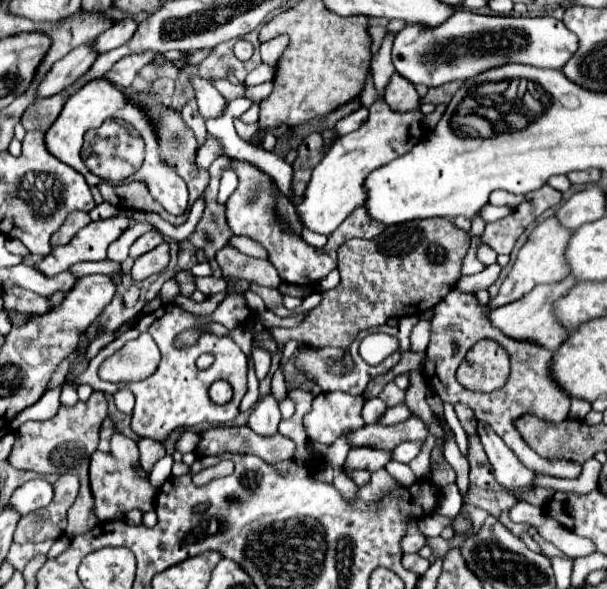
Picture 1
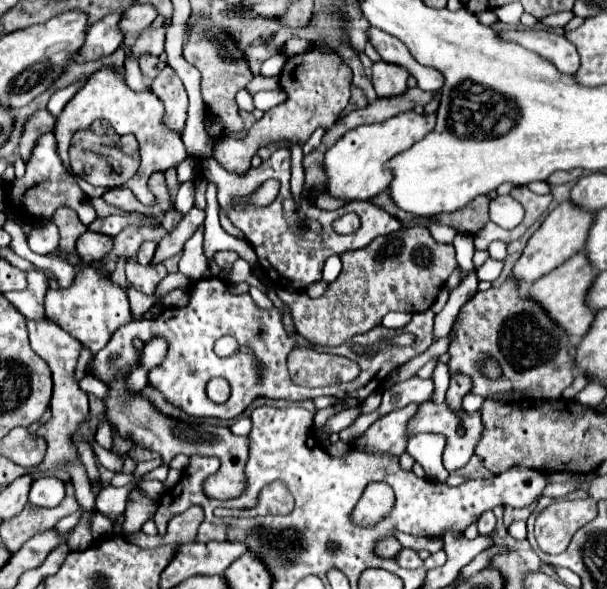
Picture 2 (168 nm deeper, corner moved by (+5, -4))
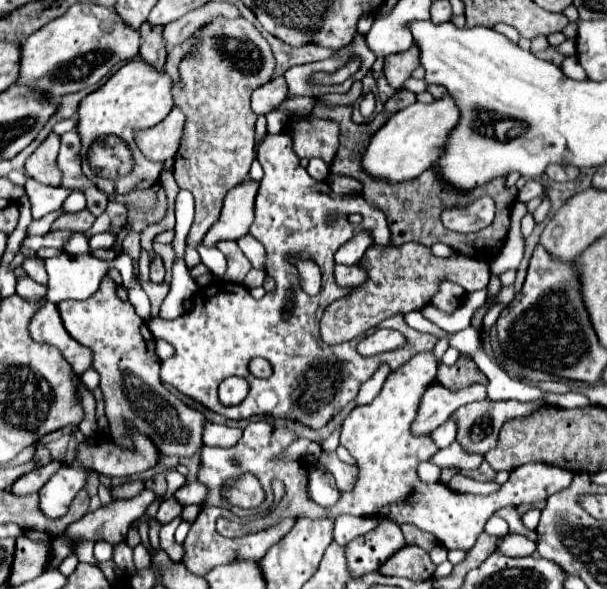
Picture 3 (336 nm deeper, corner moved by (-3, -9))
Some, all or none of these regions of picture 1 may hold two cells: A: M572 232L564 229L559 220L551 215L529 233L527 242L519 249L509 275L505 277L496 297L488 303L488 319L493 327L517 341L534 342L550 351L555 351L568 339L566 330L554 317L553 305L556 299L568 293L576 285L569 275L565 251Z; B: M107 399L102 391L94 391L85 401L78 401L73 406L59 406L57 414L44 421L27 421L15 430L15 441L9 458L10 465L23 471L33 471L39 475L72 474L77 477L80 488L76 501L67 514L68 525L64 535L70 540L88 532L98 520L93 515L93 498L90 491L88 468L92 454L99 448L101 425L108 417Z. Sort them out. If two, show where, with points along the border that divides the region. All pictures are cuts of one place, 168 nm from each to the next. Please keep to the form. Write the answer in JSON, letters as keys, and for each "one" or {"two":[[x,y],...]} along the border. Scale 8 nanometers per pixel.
{"A":{"two":[[568,273],[558,282],[537,284],[524,296],[488,311]]},"B":"one"}

